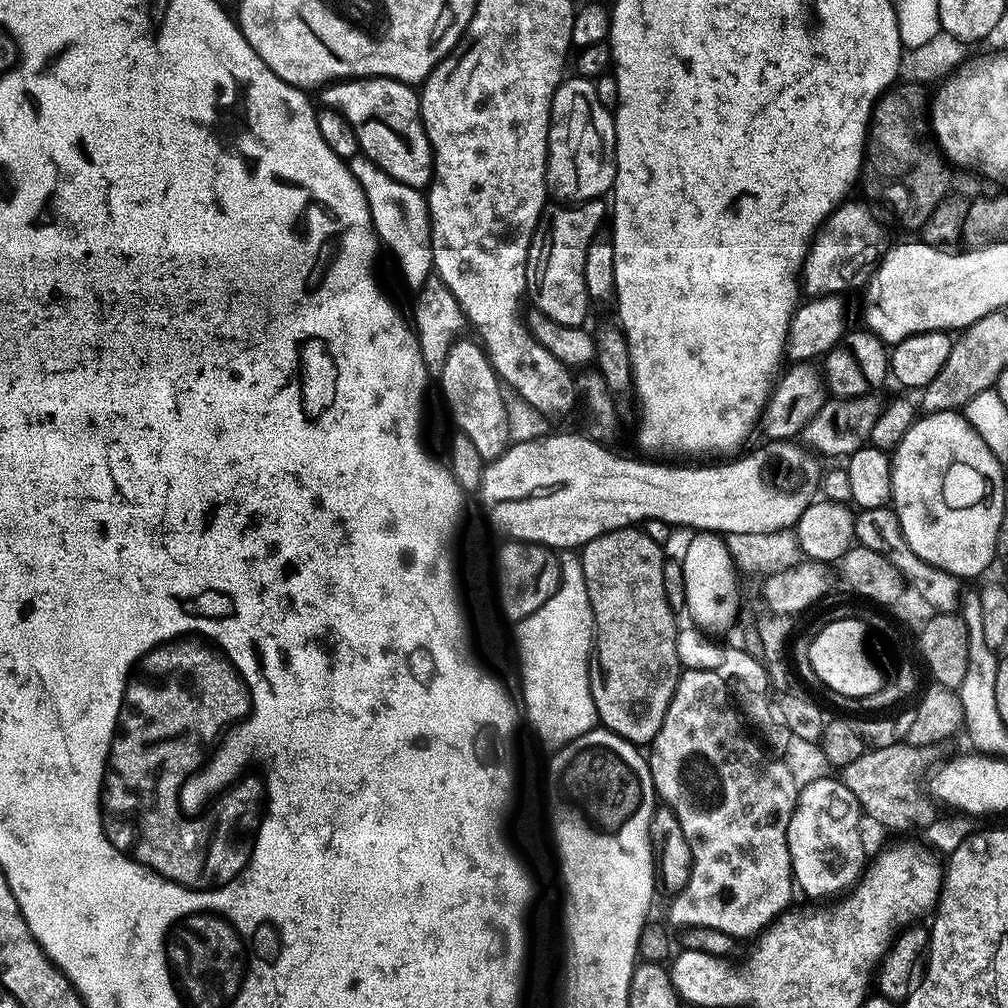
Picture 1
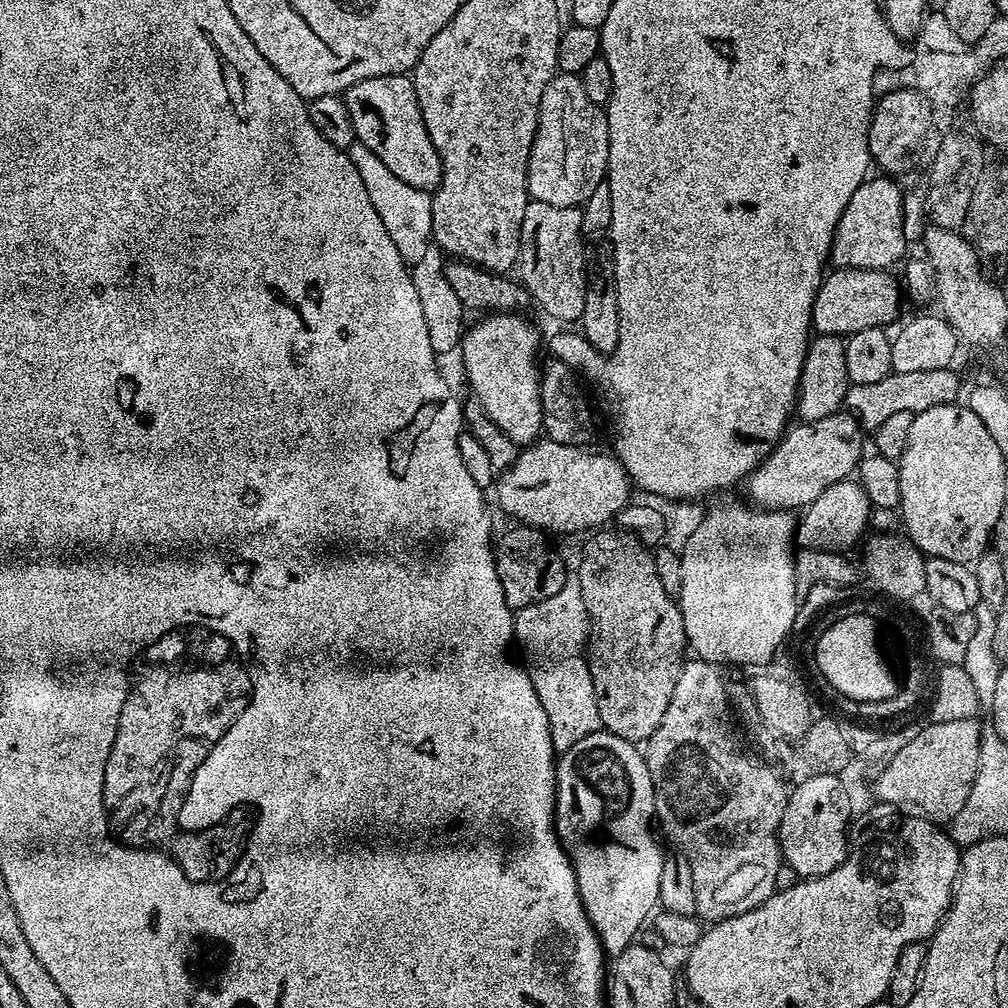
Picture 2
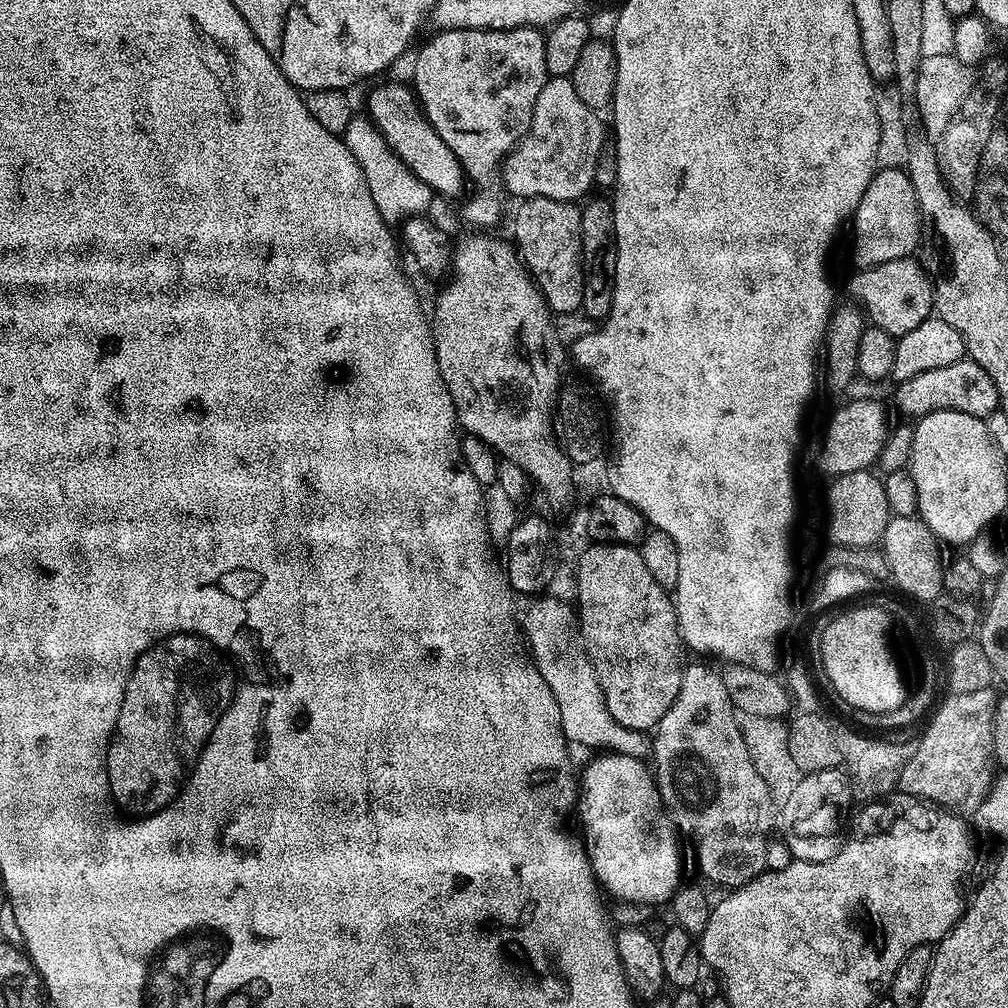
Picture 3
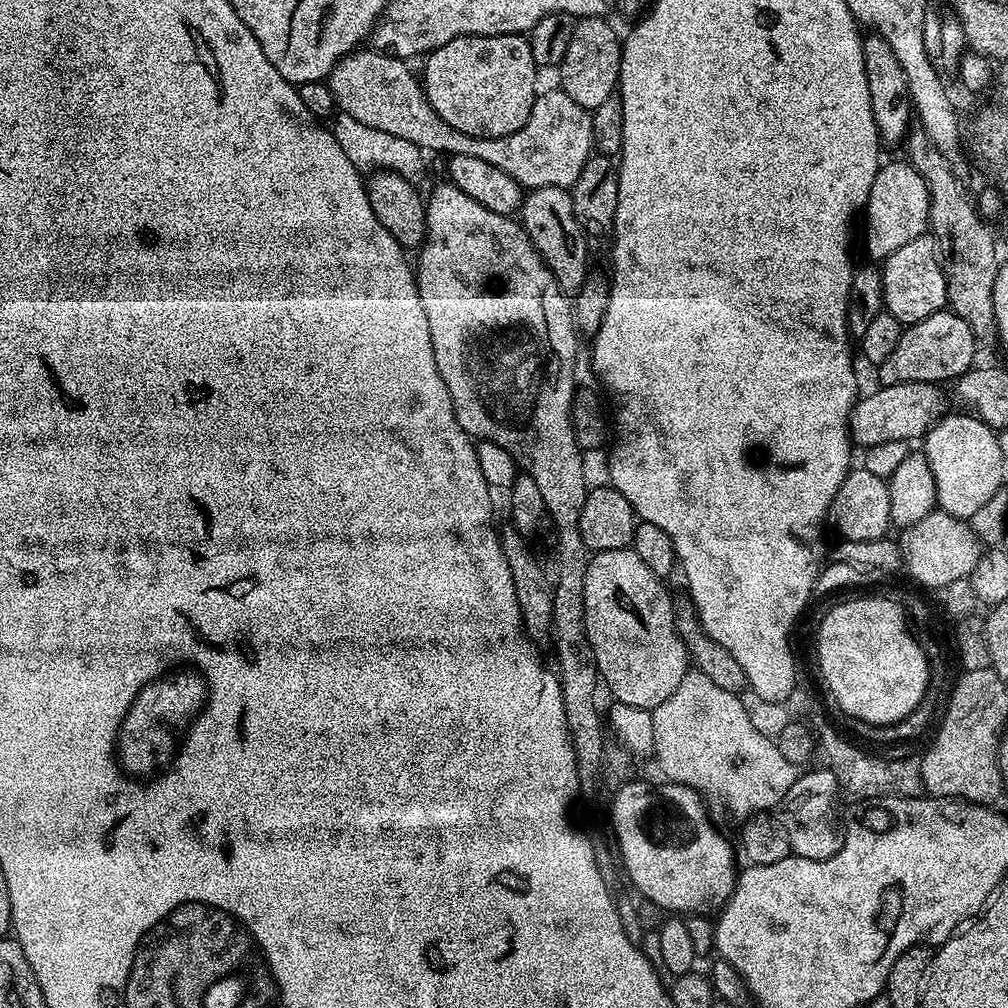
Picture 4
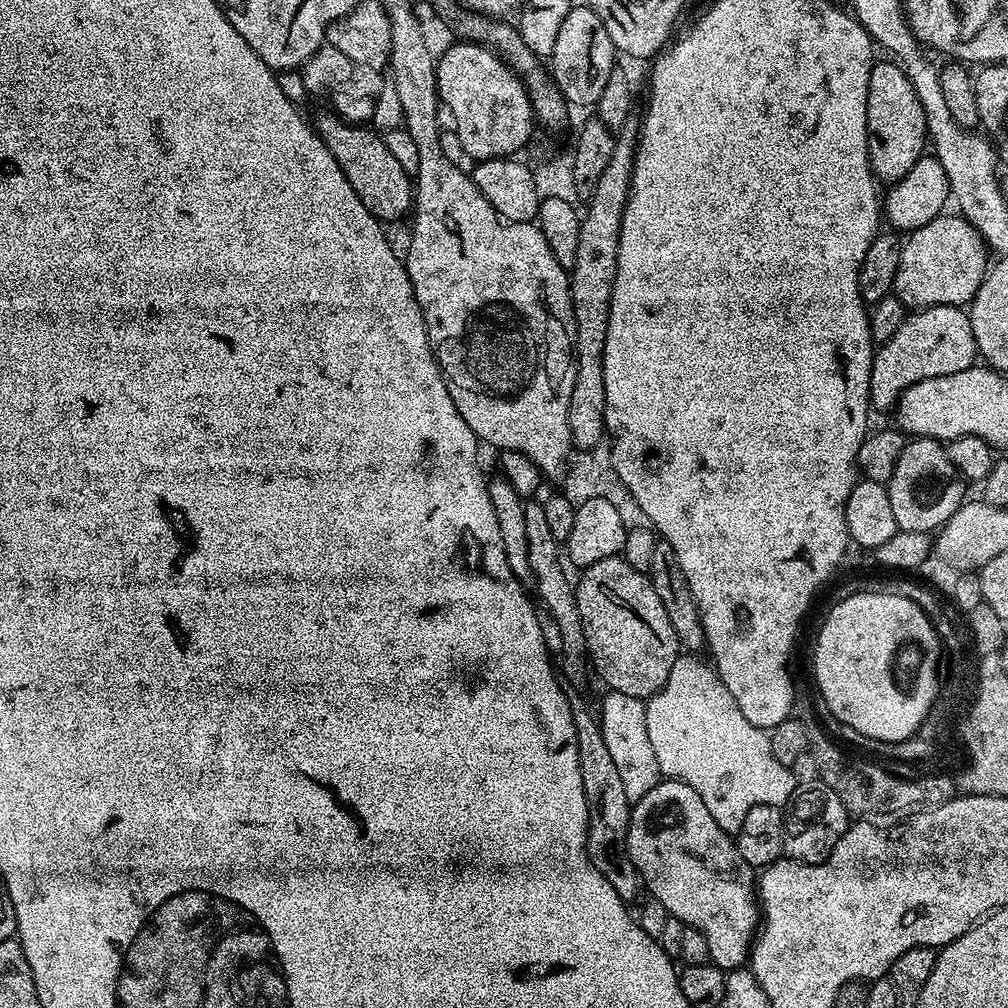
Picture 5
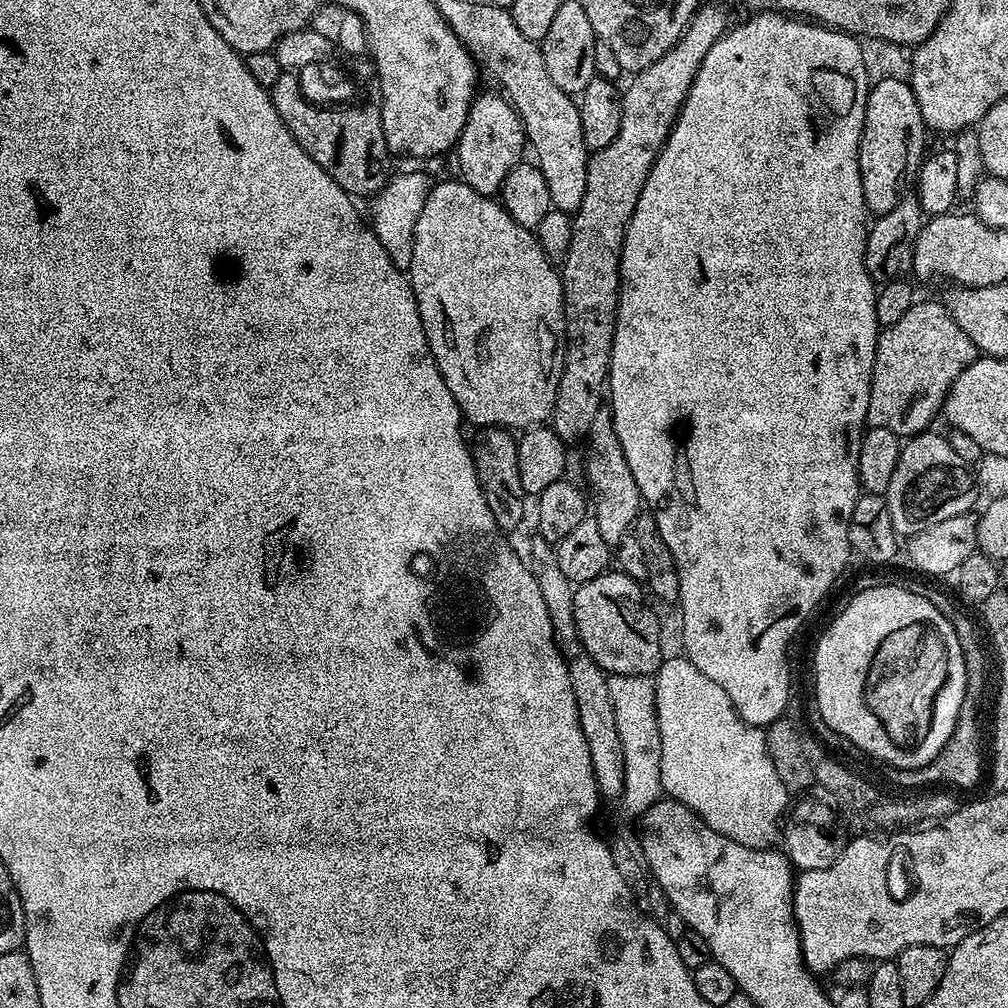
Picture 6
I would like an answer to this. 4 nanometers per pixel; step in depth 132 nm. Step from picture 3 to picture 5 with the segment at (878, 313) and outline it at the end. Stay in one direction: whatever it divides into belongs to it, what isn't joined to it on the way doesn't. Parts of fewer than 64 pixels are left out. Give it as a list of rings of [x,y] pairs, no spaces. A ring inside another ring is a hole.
[[[941,214],[926,226],[907,233],[900,250],[894,294],[905,309],[933,308],[939,304],[971,305],[981,291],[990,267],[990,249],[979,230],[959,214]]]

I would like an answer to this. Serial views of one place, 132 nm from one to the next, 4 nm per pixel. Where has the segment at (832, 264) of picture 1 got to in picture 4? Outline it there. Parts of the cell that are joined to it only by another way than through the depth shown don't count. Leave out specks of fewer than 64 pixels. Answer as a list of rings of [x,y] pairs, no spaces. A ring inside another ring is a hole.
[[[901,158],[893,164],[881,163],[880,169],[876,171],[874,186],[870,186],[868,203],[864,205],[862,213],[862,224],[864,220],[864,248],[869,252],[871,259],[883,262],[888,259],[894,250],[902,250],[906,242],[914,242],[914,238],[925,235],[929,231],[928,215],[930,214],[930,190],[922,174],[907,159]]]

